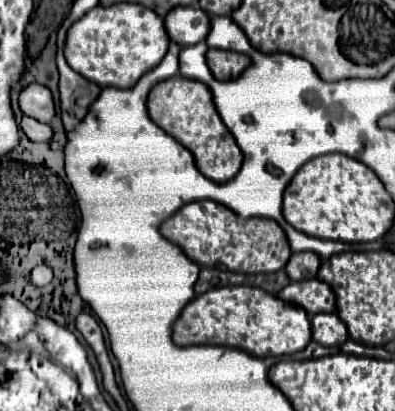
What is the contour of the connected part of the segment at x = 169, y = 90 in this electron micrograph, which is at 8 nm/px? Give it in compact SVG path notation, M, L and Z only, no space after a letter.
M181 75L169 77L165 81L159 81L149 97L147 97L147 111L149 117L171 137L175 137L181 145L185 145L197 163L197 169L211 181L225 183L237 175L243 163L243 153L237 147L233 135L223 125L221 117L217 115L217 109L211 99L211 91L201 83L193 81Z

